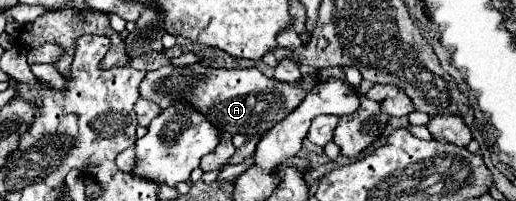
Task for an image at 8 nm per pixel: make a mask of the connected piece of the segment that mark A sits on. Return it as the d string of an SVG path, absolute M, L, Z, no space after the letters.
M196 64L196 78L192 68L176 68L176 66L162 66L154 72L148 72L140 86L140 96L156 102L160 108L170 106L174 100L194 100L196 110L208 114L210 120L226 134L244 134L250 136L260 130L270 130L274 124L284 120L298 102L312 90L316 84L316 74L306 74L302 84L286 84L274 78L266 78L258 68L248 70L224 70L224 68L210 68L204 64Z

